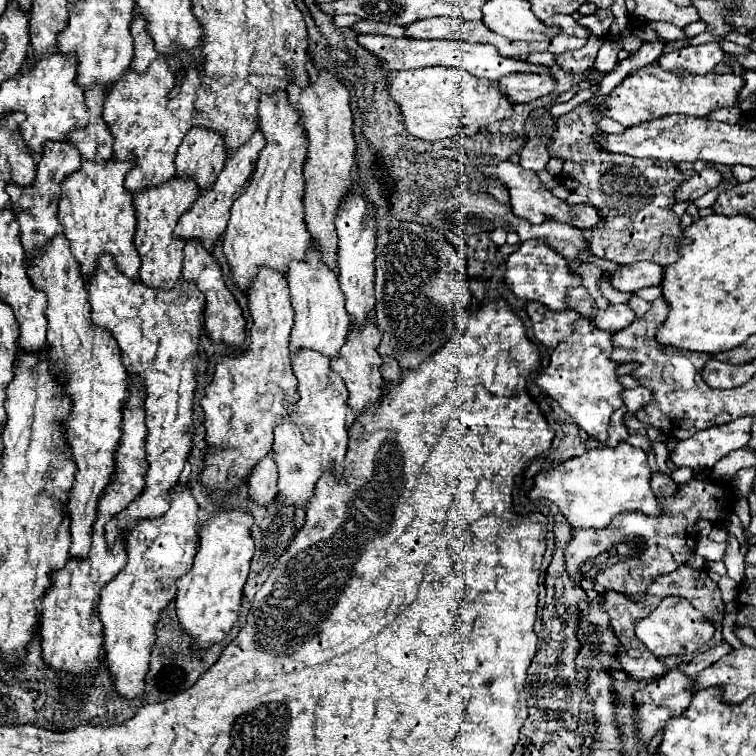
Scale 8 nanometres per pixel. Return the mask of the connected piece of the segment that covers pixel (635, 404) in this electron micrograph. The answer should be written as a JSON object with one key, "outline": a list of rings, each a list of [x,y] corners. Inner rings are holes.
{"outline":[[[638,386],[638,388],[624,392],[624,406],[630,414],[636,414],[640,408],[648,406],[650,402],[652,402],[652,390],[648,390],[644,386]]]}

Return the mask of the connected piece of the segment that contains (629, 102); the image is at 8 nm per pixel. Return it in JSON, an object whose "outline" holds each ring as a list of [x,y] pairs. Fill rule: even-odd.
{"outline":[[[660,64],[646,66],[626,76],[600,106],[606,110],[606,116],[618,120],[624,126],[636,126],[640,122],[652,122],[652,118],[662,118],[670,114],[684,114],[706,118],[710,112],[722,106],[738,106],[740,90],[744,88],[744,78],[736,74],[676,74],[662,70]]]}

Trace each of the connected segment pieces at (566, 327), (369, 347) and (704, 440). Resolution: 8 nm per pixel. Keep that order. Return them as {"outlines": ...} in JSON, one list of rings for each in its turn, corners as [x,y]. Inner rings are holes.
{"outlines":[[[[540,302],[528,304],[528,316],[532,322],[534,336],[548,346],[550,350],[560,344],[560,340],[568,338],[568,334],[576,328],[576,322],[580,320],[580,314],[574,310],[548,310]]],[[[370,318],[368,326],[364,326],[364,330],[356,330],[356,326],[350,326],[348,338],[346,338],[344,346],[340,348],[340,354],[330,360],[330,368],[334,372],[338,372],[342,376],[342,380],[346,382],[346,388],[350,392],[348,406],[354,410],[356,416],[360,414],[360,410],[364,410],[368,404],[372,404],[380,398],[382,374],[380,374],[380,354],[376,350],[378,344],[380,344],[380,328]]],[[[738,418],[724,426],[710,426],[692,438],[678,442],[670,460],[676,466],[690,466],[696,472],[710,470],[720,458],[748,444],[754,418]]]]}

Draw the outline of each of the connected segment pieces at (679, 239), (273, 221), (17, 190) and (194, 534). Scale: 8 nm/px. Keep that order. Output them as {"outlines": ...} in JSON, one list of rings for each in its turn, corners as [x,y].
{"outlines":[[[[584,102],[576,106],[572,112],[558,118],[558,130],[554,132],[554,140],[548,144],[550,156],[564,158],[564,168],[560,174],[560,182],[578,194],[584,194],[590,204],[594,204],[600,210],[602,222],[594,228],[584,232],[584,238],[590,242],[590,250],[594,256],[612,260],[618,264],[632,264],[638,260],[648,260],[660,266],[668,266],[676,262],[678,248],[684,246],[686,236],[680,226],[680,218],[674,214],[676,204],[676,190],[686,180],[686,176],[678,170],[674,162],[656,162],[656,160],[642,160],[632,158],[626,154],[608,154],[608,150],[596,150],[596,142],[592,142],[592,134],[602,134],[598,128],[598,120],[604,118],[604,112],[598,104]]],[[[286,90],[280,94],[272,94],[272,98],[262,98],[258,106],[260,130],[266,136],[266,146],[260,150],[260,158],[256,162],[256,170],[252,180],[248,182],[246,192],[232,204],[228,228],[224,232],[224,254],[232,266],[232,280],[240,290],[246,290],[252,278],[256,276],[258,266],[270,266],[280,272],[288,272],[290,260],[304,260],[304,252],[310,242],[310,232],[304,222],[304,158],[308,156],[308,138],[304,138],[304,130],[300,130],[300,118],[296,118],[296,110],[288,106]]],[[[70,140],[64,142],[48,142],[48,146],[44,146],[44,154],[40,154],[38,158],[38,170],[36,170],[36,178],[32,186],[16,186],[16,184],[8,184],[8,196],[10,196],[10,208],[16,214],[16,220],[20,224],[20,238],[26,250],[26,258],[32,256],[32,252],[40,246],[44,246],[46,240],[50,240],[54,234],[62,232],[62,226],[56,218],[58,212],[58,202],[60,202],[60,182],[76,172],[82,164],[80,154],[76,154],[76,146],[72,146]]],[[[178,482],[174,486],[174,490],[170,492],[170,508],[166,514],[158,518],[144,518],[136,522],[134,528],[128,530],[126,552],[128,552],[128,564],[112,582],[108,582],[102,588],[98,616],[104,624],[104,650],[106,650],[108,668],[112,672],[112,678],[116,680],[116,690],[126,698],[134,698],[140,696],[144,690],[144,674],[148,672],[150,650],[156,640],[154,626],[158,622],[158,616],[174,598],[176,580],[190,570],[194,556],[198,552],[198,502],[192,496],[188,484]]]]}

